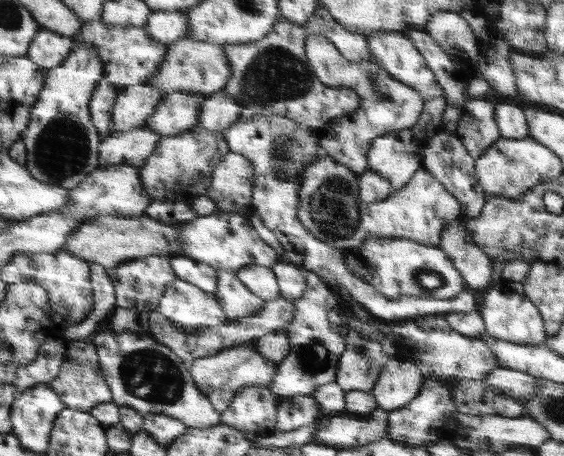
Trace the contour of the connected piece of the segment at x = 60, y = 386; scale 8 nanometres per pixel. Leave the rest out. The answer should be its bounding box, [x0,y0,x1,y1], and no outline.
[48,337,112,412]

